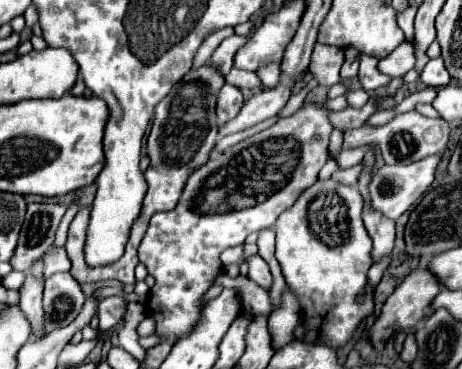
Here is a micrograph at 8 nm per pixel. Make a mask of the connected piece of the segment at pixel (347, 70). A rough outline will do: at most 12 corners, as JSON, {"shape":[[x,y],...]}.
{"shape":[[345,50],[341,80],[357,76],[357,50]]}

